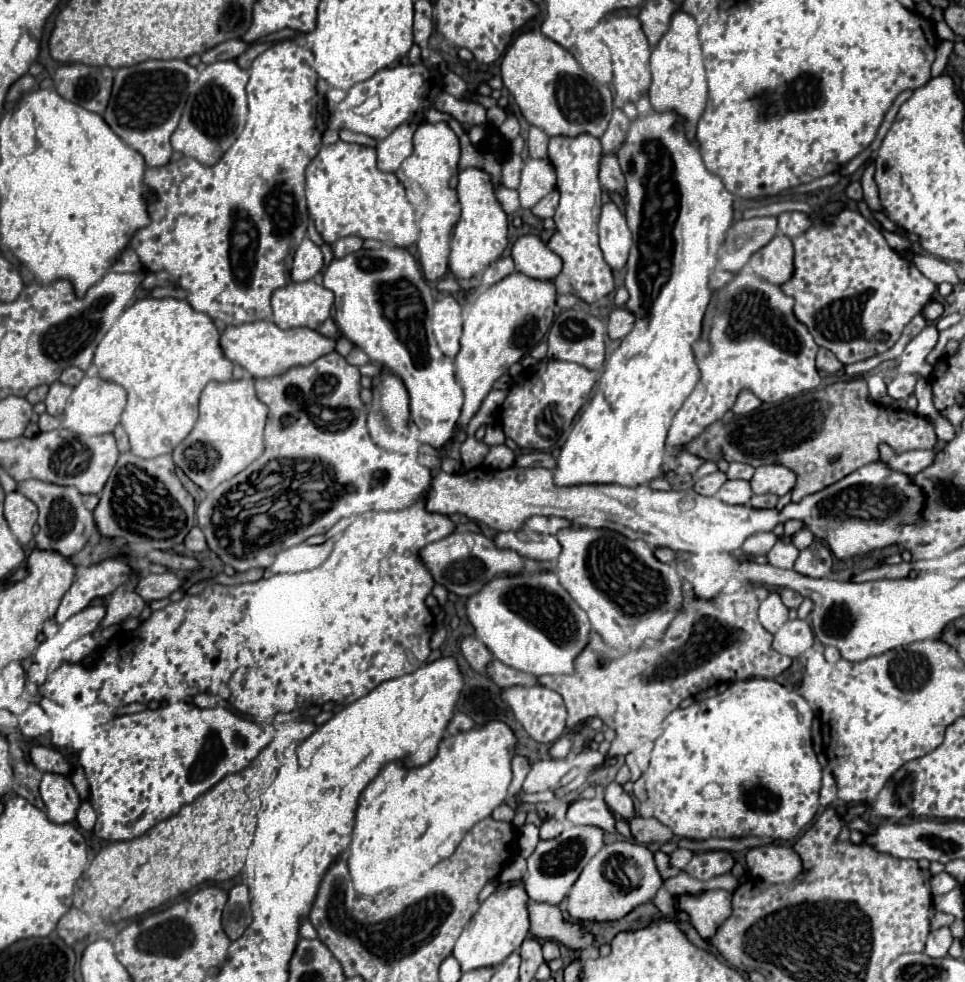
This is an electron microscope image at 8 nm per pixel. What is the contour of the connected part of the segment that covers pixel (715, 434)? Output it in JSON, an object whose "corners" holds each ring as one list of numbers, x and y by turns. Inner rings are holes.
{"corners":[[859,378,799,394,787,402,761,404,759,410,749,416,735,416,735,422,729,424,715,422,687,444,687,452,713,462,725,458,755,468,763,464,787,466,797,474,797,490,811,494,879,460,879,444,889,444,895,452,931,450,937,446,937,436,927,418,903,408,869,402,867,382]]}

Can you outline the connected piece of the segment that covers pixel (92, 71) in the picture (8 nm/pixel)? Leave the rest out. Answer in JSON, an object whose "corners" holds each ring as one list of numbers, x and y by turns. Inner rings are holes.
{"corners":[[65,64,55,72,55,88,59,96,71,100,91,112,103,114,113,86,113,70,107,66,93,68,85,64]]}

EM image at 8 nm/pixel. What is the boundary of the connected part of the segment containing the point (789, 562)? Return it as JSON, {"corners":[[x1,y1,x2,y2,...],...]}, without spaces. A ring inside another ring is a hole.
{"corners":[[781,540,769,550,767,560,769,564,777,566,777,568,793,568,795,560,799,556,799,550,793,544,783,544]]}

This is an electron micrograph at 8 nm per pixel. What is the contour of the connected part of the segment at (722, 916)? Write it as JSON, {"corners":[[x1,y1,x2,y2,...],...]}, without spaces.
{"corners":[[707,890,701,896,684,894,676,899,676,909,687,912,701,938,711,938,717,928,731,916,731,892]]}

